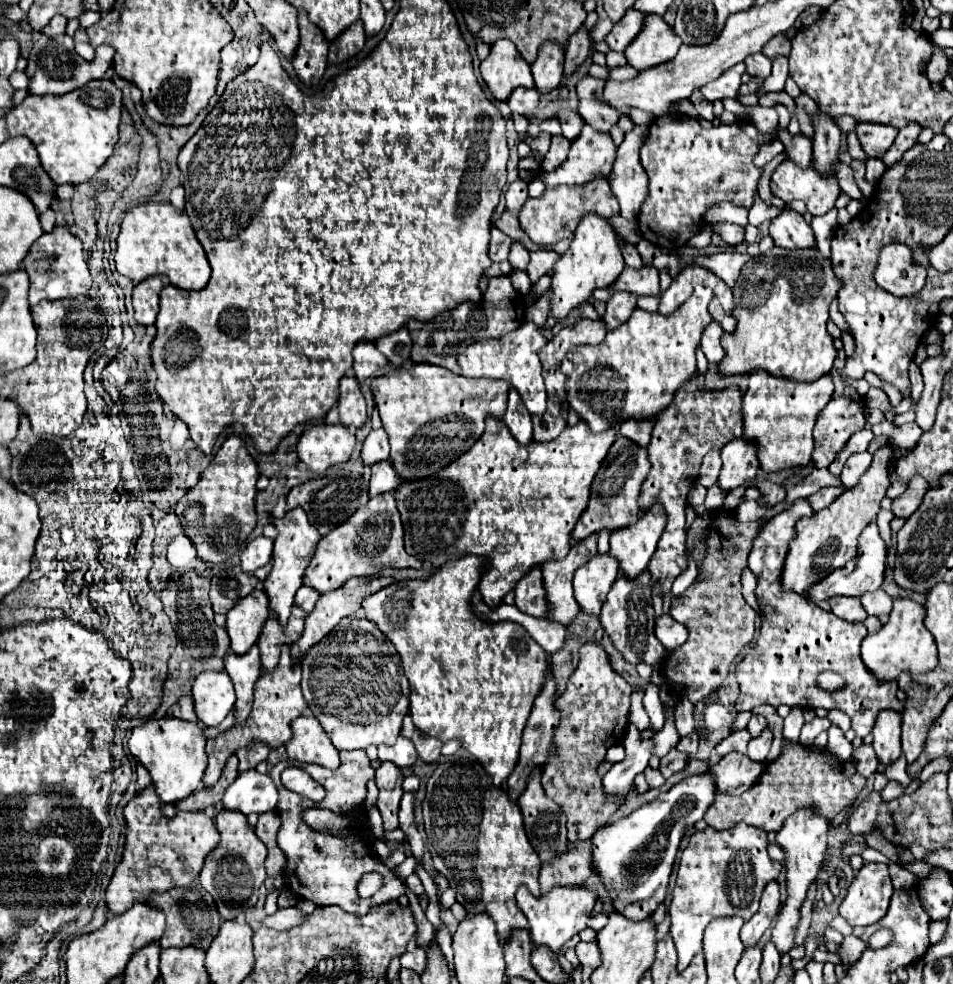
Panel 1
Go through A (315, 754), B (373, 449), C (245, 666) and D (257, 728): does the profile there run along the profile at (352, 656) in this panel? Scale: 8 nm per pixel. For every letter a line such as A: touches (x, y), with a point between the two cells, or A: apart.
A: touches (324, 731)
B: apart
C: apart
D: touches (301, 687)

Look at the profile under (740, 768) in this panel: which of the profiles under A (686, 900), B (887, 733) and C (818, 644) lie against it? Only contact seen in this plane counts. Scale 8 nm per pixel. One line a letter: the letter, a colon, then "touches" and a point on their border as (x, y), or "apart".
A: apart
B: apart
C: apart

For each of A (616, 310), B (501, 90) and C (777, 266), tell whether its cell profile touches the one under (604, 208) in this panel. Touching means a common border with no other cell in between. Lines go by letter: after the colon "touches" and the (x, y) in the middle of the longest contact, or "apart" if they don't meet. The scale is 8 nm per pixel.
A: apart
B: apart
C: apart

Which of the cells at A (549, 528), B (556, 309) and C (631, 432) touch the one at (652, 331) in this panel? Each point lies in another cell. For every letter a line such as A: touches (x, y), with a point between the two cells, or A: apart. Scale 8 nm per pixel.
A: touches (593, 431)
B: apart
C: touches (634, 419)

